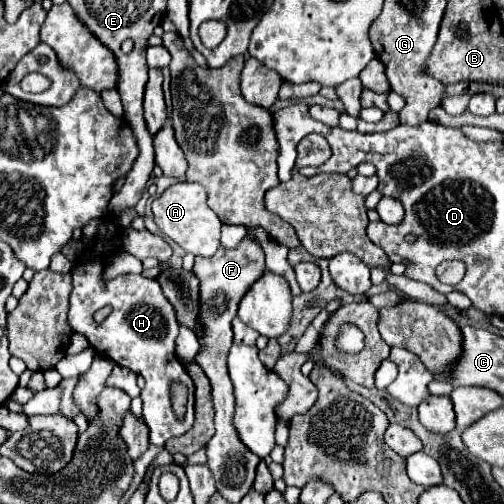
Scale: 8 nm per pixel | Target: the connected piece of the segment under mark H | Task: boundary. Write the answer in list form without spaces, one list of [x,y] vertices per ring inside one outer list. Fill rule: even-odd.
[[[109,216],[101,218],[99,230],[95,234],[95,244],[83,252],[80,261],[85,262],[78,262],[71,272],[73,290],[69,296],[69,326],[75,332],[83,334],[97,354],[107,356],[115,360],[119,366],[125,366],[131,372],[141,374],[145,378],[145,387],[141,390],[142,416],[149,426],[151,444],[163,446],[169,438],[183,436],[187,430],[191,430],[195,420],[195,386],[185,366],[175,356],[175,338],[179,326],[177,326],[175,310],[169,304],[169,300],[163,296],[159,282],[145,278],[141,274],[125,274],[113,280],[103,280],[105,263],[102,262],[101,256],[105,255],[105,262],[116,253],[114,240],[119,236],[121,232],[117,222]],[[103,306],[113,306],[113,310],[101,324],[97,324],[93,314]],[[171,380],[179,380],[189,388],[187,414],[183,422],[177,422],[171,410],[171,396],[169,396]]]

